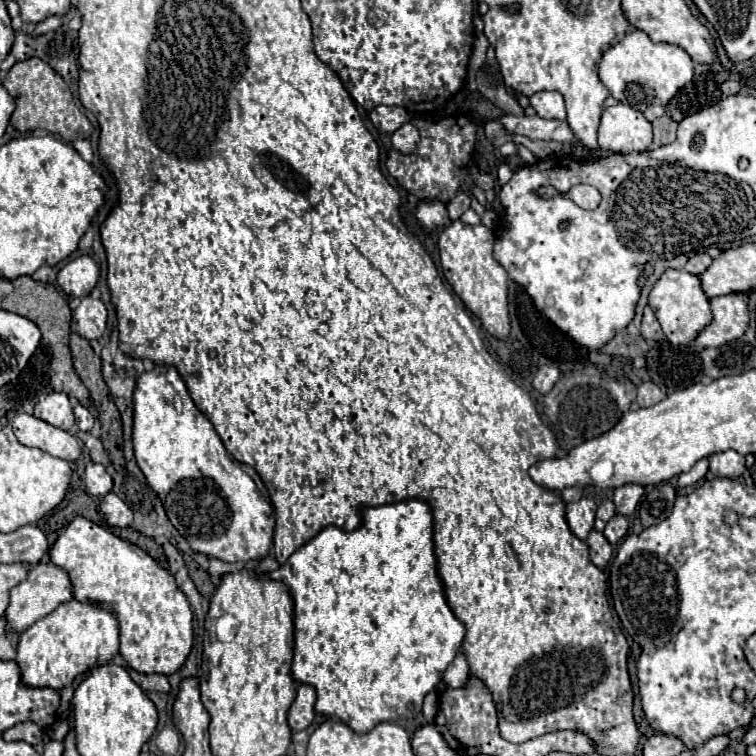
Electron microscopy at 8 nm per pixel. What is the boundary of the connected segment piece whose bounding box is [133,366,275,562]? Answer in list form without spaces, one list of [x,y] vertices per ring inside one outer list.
[[[155,366],[139,376],[133,390],[133,446],[137,464],[149,486],[159,494],[171,524],[187,538],[193,550],[221,558],[223,562],[249,562],[267,556],[275,528],[275,512],[267,488],[251,466],[235,462],[227,454],[213,424],[191,402],[175,367]]]

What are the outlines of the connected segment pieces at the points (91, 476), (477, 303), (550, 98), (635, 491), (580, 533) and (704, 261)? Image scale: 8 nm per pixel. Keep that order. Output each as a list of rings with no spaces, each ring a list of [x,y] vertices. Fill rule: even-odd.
[[[89,464],[85,470],[85,486],[93,496],[105,496],[113,488],[113,480],[103,464]]]
[[[453,220],[439,234],[439,256],[445,280],[453,286],[455,294],[463,304],[481,320],[483,328],[495,336],[505,338],[509,334],[509,314],[507,314],[507,282],[509,276],[501,264],[493,260],[495,232],[483,224],[471,226],[461,220]]]
[[[537,92],[529,100],[541,118],[557,118],[557,120],[567,118],[565,100],[559,92]]]
[[[623,484],[623,486],[617,486],[615,488],[615,494],[613,494],[613,502],[617,506],[617,512],[623,514],[623,516],[629,516],[633,514],[637,502],[641,500],[645,488],[641,484]]]
[[[581,498],[579,502],[567,504],[567,524],[573,530],[573,534],[581,540],[587,538],[587,534],[593,530],[597,504],[591,498]]]
[[[695,254],[695,256],[689,258],[685,270],[691,272],[691,274],[695,274],[695,276],[701,276],[709,266],[711,266],[711,258],[707,254]]]

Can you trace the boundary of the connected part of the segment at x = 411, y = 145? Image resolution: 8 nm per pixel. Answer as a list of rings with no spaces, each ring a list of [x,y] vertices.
[[[403,124],[397,132],[393,132],[391,136],[393,148],[399,150],[401,154],[411,154],[411,150],[415,150],[415,146],[419,144],[419,132],[413,124]]]

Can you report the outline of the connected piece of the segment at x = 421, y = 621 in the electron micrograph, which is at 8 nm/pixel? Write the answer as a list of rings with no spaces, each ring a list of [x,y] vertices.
[[[403,500],[395,504],[385,504],[385,506],[375,506],[375,508],[365,508],[363,518],[367,518],[367,524],[357,528],[355,532],[345,532],[337,526],[327,526],[323,528],[315,538],[311,538],[305,546],[301,546],[297,552],[293,552],[279,570],[265,574],[267,578],[281,580],[289,586],[295,610],[295,654],[293,654],[293,664],[291,664],[291,676],[295,682],[309,684],[317,692],[317,702],[315,702],[315,712],[323,716],[335,716],[343,724],[347,724],[353,732],[357,734],[367,734],[371,732],[379,722],[387,720],[399,720],[399,718],[415,718],[423,710],[423,700],[429,692],[435,690],[435,686],[443,680],[445,668],[453,662],[457,656],[465,628],[463,624],[455,618],[451,608],[447,606],[445,594],[441,580],[437,576],[437,566],[435,566],[435,554],[433,554],[433,516],[431,510],[425,502],[421,500]]]

